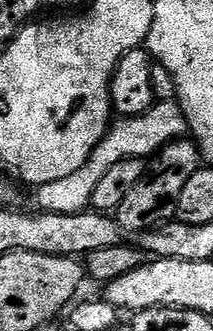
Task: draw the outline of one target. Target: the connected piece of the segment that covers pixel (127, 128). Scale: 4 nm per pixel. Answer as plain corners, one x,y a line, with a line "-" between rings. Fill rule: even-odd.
158,99
154,106
135,117
123,117
115,120
100,139
100,143
88,155
88,163
80,167
80,171
72,171
72,175
64,179
56,179
56,183
44,183
37,186
37,208
44,213
72,215
84,213
91,208
92,191
96,191
96,183
116,167
116,163
124,163
128,159
150,159
173,141
183,140
187,136
186,116
177,100

